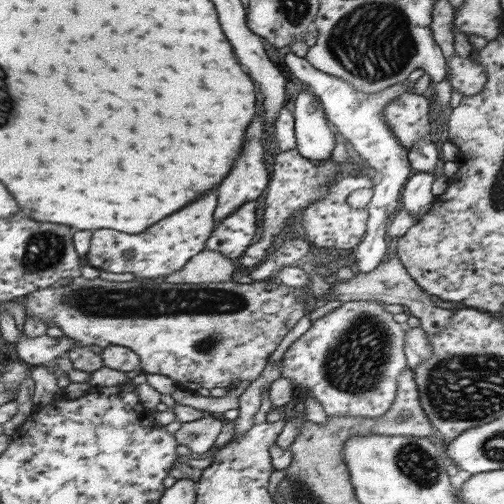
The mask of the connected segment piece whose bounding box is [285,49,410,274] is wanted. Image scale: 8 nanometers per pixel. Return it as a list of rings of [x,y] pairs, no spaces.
[[[295,49],[292,55],[286,58],[285,64],[287,70],[301,84],[305,84],[307,89],[317,98],[325,117],[329,120],[329,125],[334,131],[341,134],[341,138],[348,145],[351,153],[355,157],[362,158],[369,167],[381,174],[379,182],[375,186],[371,186],[372,195],[365,207],[368,214],[365,219],[365,230],[359,244],[354,246],[355,266],[357,267],[355,273],[369,273],[383,260],[383,254],[387,248],[385,245],[387,218],[399,208],[400,192],[403,183],[409,176],[410,166],[406,153],[408,148],[404,148],[396,141],[382,117],[384,106],[403,94],[406,88],[403,83],[397,83],[379,92],[359,92],[342,78],[317,71],[311,64],[307,63],[305,58],[299,57]]]

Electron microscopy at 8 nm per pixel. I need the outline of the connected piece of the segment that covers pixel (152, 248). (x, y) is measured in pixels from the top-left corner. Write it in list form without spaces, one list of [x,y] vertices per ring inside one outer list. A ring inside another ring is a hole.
[[[215,187],[209,194],[197,198],[181,212],[151,226],[151,230],[145,230],[143,234],[131,236],[117,230],[97,230],[91,250],[85,256],[88,265],[109,273],[131,273],[141,280],[158,281],[159,277],[167,278],[183,270],[196,254],[207,249],[206,242],[216,226],[214,216],[218,204],[218,188]]]

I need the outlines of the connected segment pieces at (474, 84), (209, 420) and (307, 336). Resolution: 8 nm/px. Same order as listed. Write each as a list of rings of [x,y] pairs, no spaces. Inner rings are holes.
[[[471,49],[468,57],[461,59],[452,54],[447,62],[450,86],[453,90],[460,92],[462,96],[477,94],[484,85],[486,72],[476,61],[477,50]]]
[[[209,415],[199,420],[182,423],[175,433],[179,444],[188,447],[197,456],[206,456],[214,452],[215,442],[221,434],[225,421],[219,416]]]
[[[349,301],[332,312],[311,322],[310,328],[291,346],[283,357],[282,377],[294,381],[294,397],[310,397],[319,403],[329,418],[384,418],[397,396],[396,380],[406,368],[403,352],[404,324],[393,321],[393,315],[383,310],[379,301]]]

